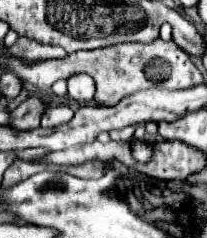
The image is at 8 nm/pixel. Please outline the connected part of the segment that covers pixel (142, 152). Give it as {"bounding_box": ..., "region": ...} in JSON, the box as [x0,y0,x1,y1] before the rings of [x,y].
{"bounding_box":[134,142,154,162],"region":[[[134,142],[134,158],[138,162],[148,162],[154,152],[154,142]]]}

